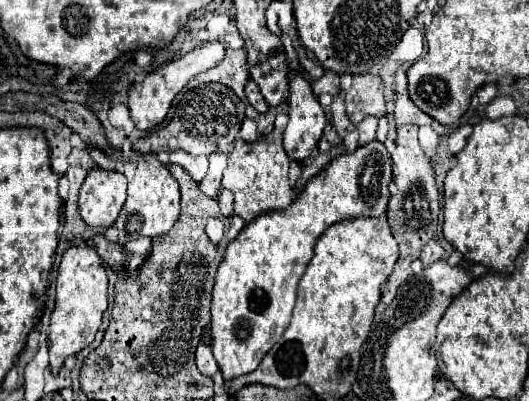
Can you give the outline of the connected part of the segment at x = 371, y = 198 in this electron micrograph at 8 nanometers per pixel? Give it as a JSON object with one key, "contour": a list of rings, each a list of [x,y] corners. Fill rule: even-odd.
{"contour":[[[371,141],[363,147],[357,147],[349,155],[339,155],[333,159],[317,177],[313,177],[299,197],[285,209],[265,213],[253,219],[243,231],[237,235],[235,241],[229,243],[225,257],[217,269],[215,285],[213,285],[213,299],[211,299],[211,349],[213,357],[223,373],[223,379],[235,379],[241,375],[251,373],[267,351],[279,341],[283,331],[289,325],[291,311],[295,307],[297,297],[297,283],[305,273],[313,257],[313,249],[317,239],[325,233],[325,229],[333,223],[343,219],[355,217],[383,217],[389,203],[389,183],[391,183],[391,159],[383,143]]]}

